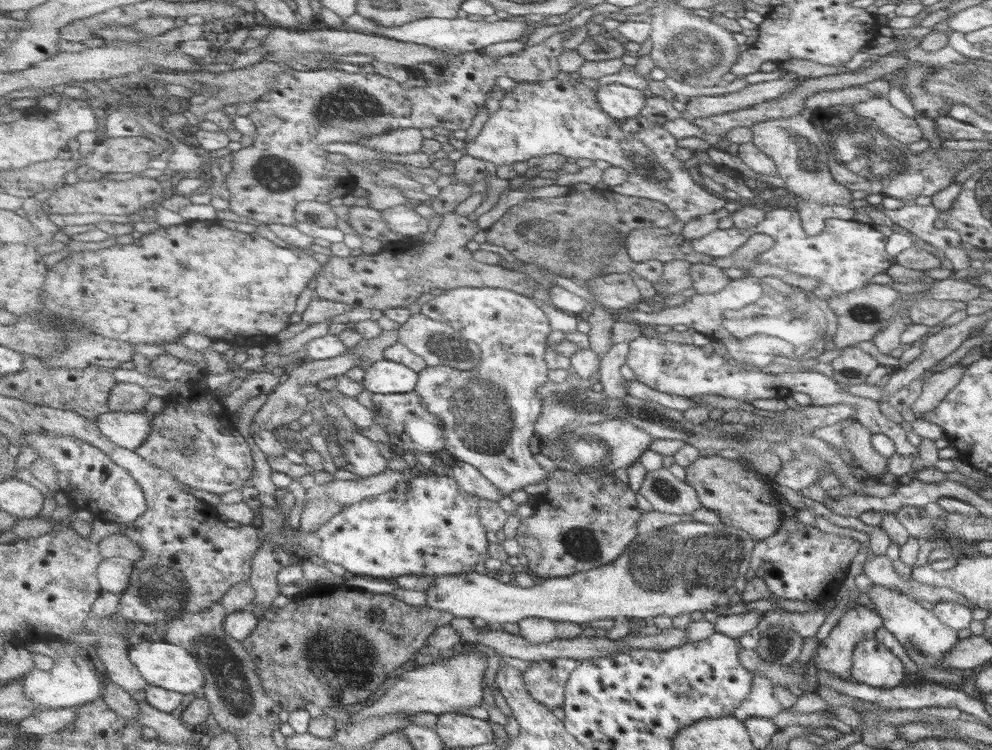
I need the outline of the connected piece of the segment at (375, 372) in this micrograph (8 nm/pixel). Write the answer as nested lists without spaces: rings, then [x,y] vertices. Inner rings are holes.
[[[384,359],[366,371],[364,384],[378,394],[408,394],[417,390],[420,373],[405,364]]]

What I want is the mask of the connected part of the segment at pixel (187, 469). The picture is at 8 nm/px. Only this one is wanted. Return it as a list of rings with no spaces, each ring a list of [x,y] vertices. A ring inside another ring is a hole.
[[[166,353],[154,357],[151,368],[150,376],[163,380],[162,386],[169,391],[169,395],[165,398],[166,406],[164,410],[156,414],[156,418],[153,420],[151,437],[138,448],[137,452],[162,470],[173,472],[181,482],[190,487],[219,496],[234,492],[234,490],[244,489],[244,486],[250,484],[252,474],[254,474],[254,452],[252,452],[248,440],[242,436],[242,432],[232,421],[231,412],[224,401],[216,395],[214,390],[200,384],[207,371],[200,369],[199,364],[185,362]],[[228,468],[235,468],[238,471],[239,479],[235,481],[226,479],[224,472]]]

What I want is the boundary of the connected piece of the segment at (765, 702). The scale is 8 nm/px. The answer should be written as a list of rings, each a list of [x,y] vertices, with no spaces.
[[[760,673],[752,674],[752,691],[744,698],[744,703],[734,711],[733,718],[741,719],[744,723],[749,717],[774,718],[783,709],[781,703],[774,697],[774,685],[768,677]]]

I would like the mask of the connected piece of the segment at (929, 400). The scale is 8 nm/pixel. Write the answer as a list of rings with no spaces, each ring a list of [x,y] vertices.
[[[956,363],[943,371],[935,372],[925,379],[922,394],[912,406],[917,419],[923,418],[924,413],[937,407],[948,392],[958,386],[966,369],[967,367]]]

